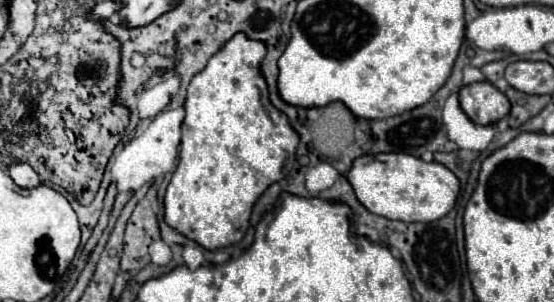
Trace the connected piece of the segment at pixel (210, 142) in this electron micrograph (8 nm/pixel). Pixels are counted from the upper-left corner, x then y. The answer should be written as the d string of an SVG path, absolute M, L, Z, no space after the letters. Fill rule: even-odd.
M235 33L187 87L187 115L183 119L181 153L165 193L165 221L177 233L193 239L205 249L217 249L243 237L243 229L249 227L249 215L255 201L271 183L281 181L289 173L285 171L285 161L295 157L295 149L299 145L299 135L289 127L287 115L269 103L267 83L261 75L265 53L265 43L249 39L245 33Z

